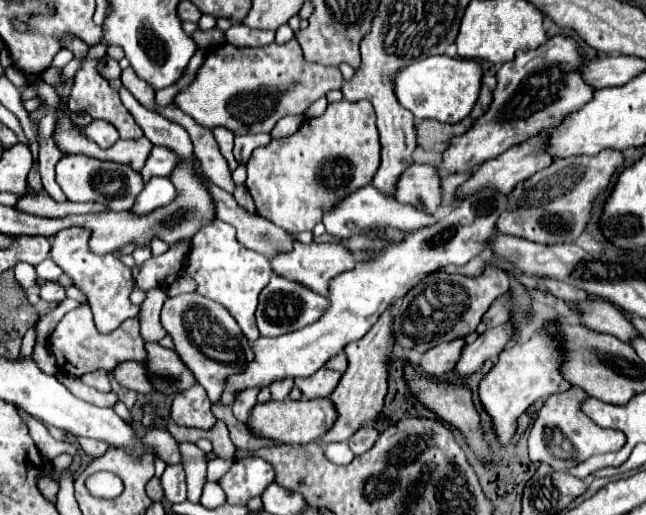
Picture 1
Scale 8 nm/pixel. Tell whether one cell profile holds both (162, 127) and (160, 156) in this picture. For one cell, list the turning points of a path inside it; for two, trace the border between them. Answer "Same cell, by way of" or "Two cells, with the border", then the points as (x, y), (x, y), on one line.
Two cells, with the border (154, 146), (160, 145), (163, 147), (172, 148), (172, 150), (178, 152), (178, 154), (184, 160)

